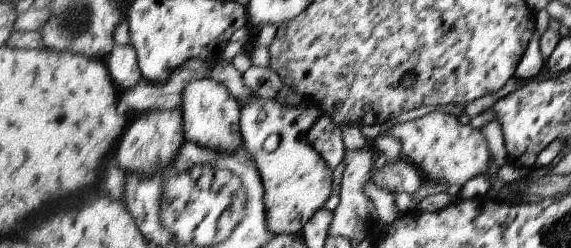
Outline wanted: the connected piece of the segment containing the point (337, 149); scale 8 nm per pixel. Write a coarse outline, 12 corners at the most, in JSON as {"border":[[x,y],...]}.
{"border":[[326,114],[308,140],[331,169],[344,159],[343,127]]}

